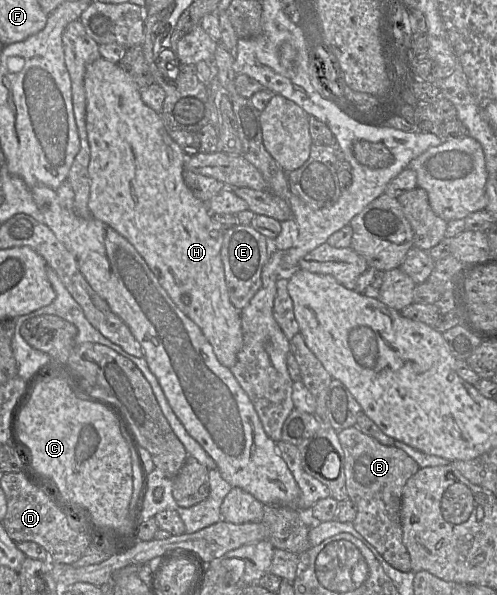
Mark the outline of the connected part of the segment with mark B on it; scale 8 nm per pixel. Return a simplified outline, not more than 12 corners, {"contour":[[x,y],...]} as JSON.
{"contour":[[356,426],[339,431],[355,530],[395,569],[404,486],[419,465]]}

